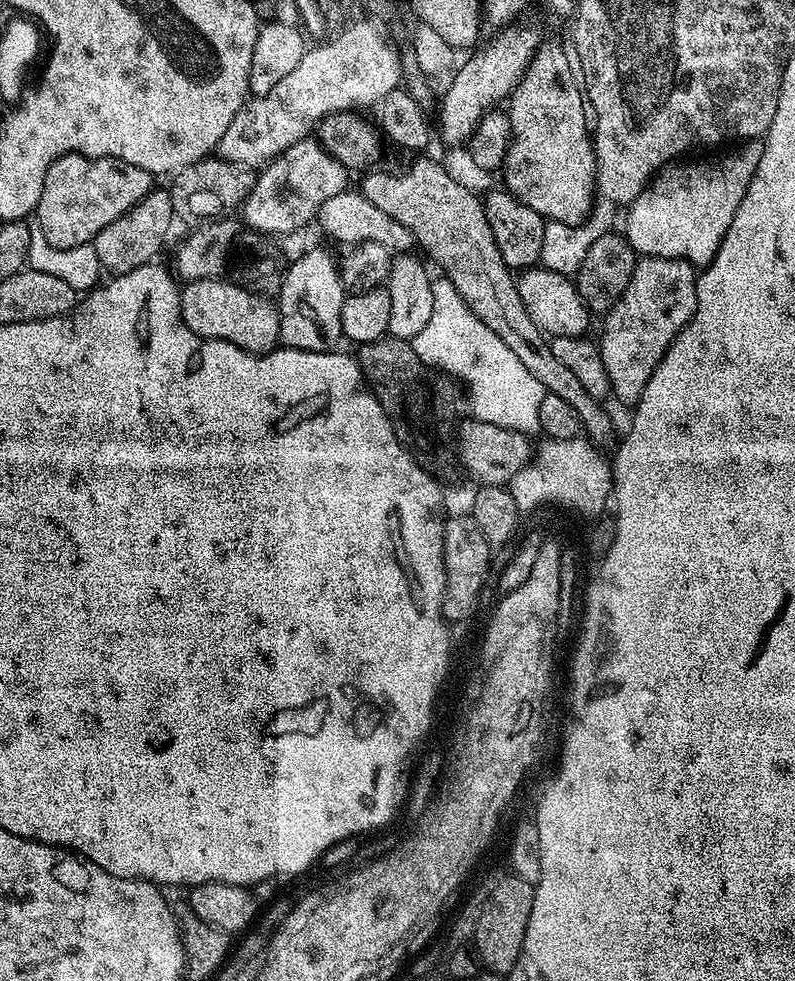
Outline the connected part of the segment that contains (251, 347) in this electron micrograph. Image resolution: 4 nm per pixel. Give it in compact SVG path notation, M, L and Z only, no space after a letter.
M224 278L194 280L179 289L180 313L196 336L225 340L250 354L273 351L280 344L280 314L271 299L249 292L239 283L227 284Z

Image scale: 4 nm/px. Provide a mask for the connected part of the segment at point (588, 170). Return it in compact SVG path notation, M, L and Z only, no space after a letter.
M541 43L532 55L532 61L520 85L515 88L506 104L510 118L512 141L508 143L502 175L503 187L518 202L530 206L545 221L565 223L566 226L578 226L591 214L598 199L596 186L596 150L590 135L590 116L586 111L586 96L578 83L573 61L564 53L563 43Z

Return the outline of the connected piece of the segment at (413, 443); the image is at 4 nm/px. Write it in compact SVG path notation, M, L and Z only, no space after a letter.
M390 335L369 344L359 345L358 352L360 352L360 356L358 355L360 373L378 398L382 410L386 410L400 443L419 457L425 465L433 464L434 467L440 468L447 460L455 461L458 452L454 447L454 429L458 424L456 415L459 414L460 408L462 412L462 392L457 381L448 373L434 369L429 364L423 364L409 341L399 340Z

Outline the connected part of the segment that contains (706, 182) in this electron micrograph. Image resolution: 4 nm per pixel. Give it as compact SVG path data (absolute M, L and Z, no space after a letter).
M750 140L737 148L740 148L737 152L732 152L721 160L712 160L709 164L673 162L652 177L648 187L642 194L638 194L636 201L627 205L628 217L622 228L623 235L637 254L641 257L688 260L694 266L706 266L711 262L718 254L718 246L722 246L726 230L730 230L730 222L734 222L734 214L738 214L738 206L746 194L746 186L750 186L750 178L754 178L754 170L758 170L758 162L762 162L764 141Z

